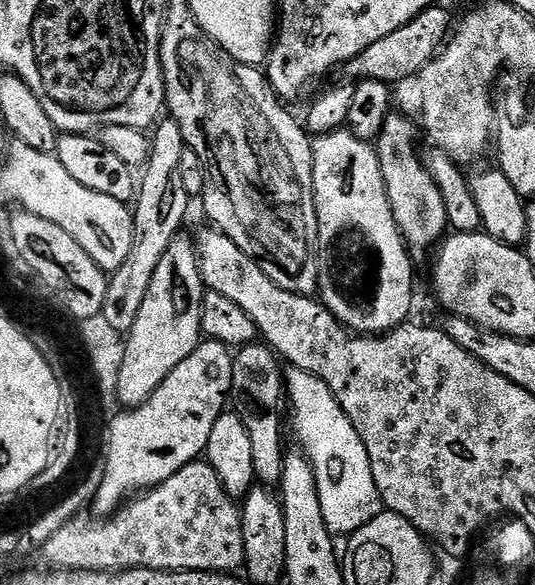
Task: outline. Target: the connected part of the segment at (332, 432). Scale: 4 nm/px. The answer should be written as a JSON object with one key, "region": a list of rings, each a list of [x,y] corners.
{"region":[[[291,367],[285,375],[285,395],[289,400],[290,426],[291,423],[295,426],[298,446],[313,465],[317,477],[317,497],[321,497],[325,525],[332,536],[350,537],[385,511],[377,481],[373,481],[369,453],[365,453],[365,445],[357,429],[353,429],[353,421],[345,417],[345,409],[341,409],[337,397],[333,397],[323,379]]]}

